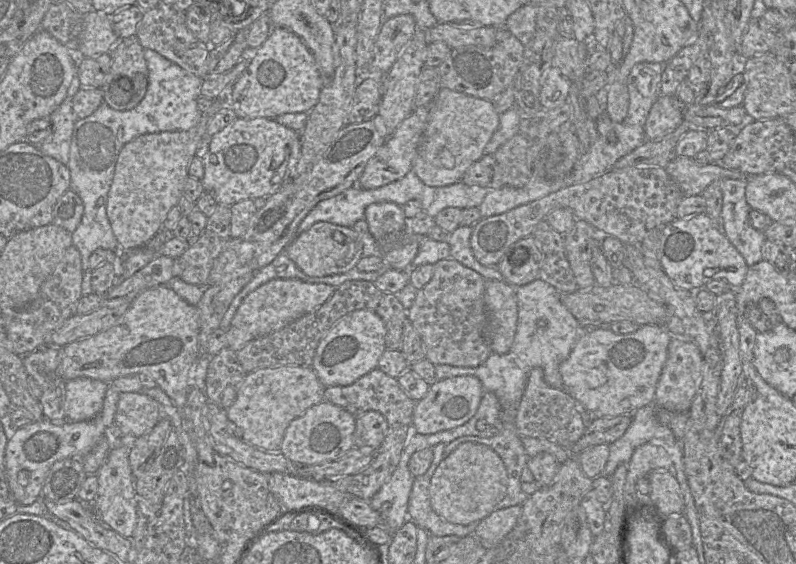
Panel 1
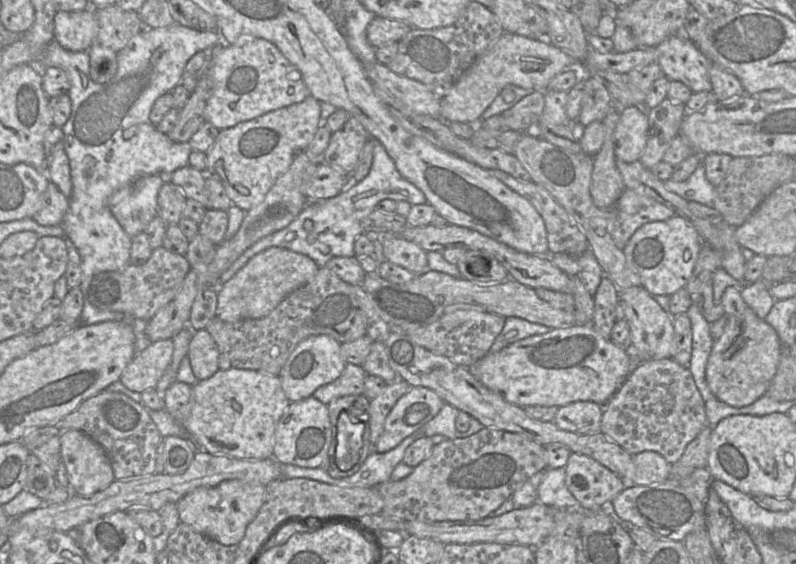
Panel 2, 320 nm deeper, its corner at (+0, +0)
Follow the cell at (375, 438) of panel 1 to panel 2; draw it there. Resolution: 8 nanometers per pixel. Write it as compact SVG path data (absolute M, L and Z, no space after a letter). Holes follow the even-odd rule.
M363 394L342 396L328 403L332 441L321 467L332 478L340 479L354 475L371 453L369 404L370 400Z

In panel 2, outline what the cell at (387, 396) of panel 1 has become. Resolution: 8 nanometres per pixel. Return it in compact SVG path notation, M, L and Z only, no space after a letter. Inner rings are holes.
M346 363L341 375L331 383L320 386L313 397L328 405L332 400L347 395L362 395L367 373L361 365Z

